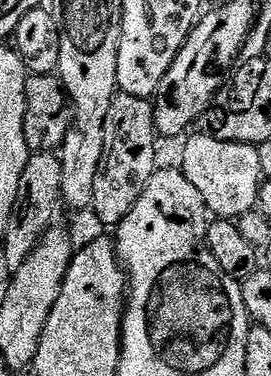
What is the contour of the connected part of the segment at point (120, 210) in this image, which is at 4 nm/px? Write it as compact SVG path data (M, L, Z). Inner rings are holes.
M119 91L114 97L112 106L108 106L108 118L104 122L104 154L100 158L100 166L96 170L96 182L92 185L92 202L90 208L94 216L102 224L117 226L136 206L140 194L154 177L158 164L158 143L160 137L158 128L154 125L154 106L145 96L133 96L127 92Z

